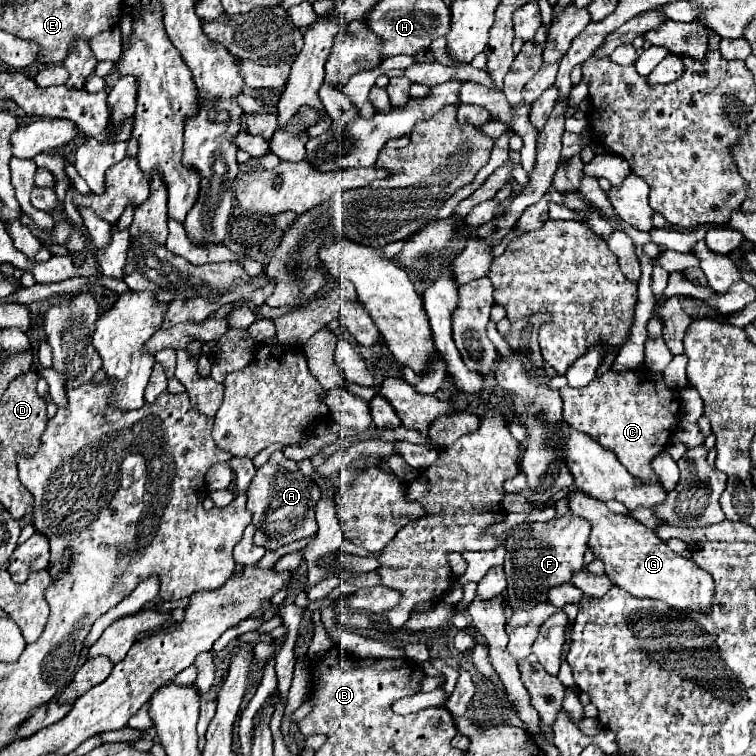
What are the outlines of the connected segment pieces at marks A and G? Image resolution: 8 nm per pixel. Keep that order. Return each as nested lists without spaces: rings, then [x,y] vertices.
[[[274,452],[268,462],[258,468],[246,494],[246,510],[252,514],[252,524],[256,526],[256,546],[262,546],[266,550],[278,550],[286,544],[316,534],[318,526],[314,520],[314,508],[320,500],[320,488],[312,478],[298,472],[296,462],[288,460],[282,452]]]
[[[570,490],[566,498],[568,510],[592,524],[588,544],[594,550],[594,554],[604,562],[606,574],[610,574],[610,580],[618,588],[630,592],[636,598],[660,600],[674,610],[710,614],[714,580],[706,570],[702,570],[696,562],[672,552],[668,544],[656,536],[654,530],[646,528],[636,518],[628,514],[614,514],[606,508],[604,502],[594,500],[580,490]]]

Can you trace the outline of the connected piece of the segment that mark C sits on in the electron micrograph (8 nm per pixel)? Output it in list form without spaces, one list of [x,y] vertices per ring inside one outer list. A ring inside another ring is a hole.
[[[638,370],[638,372],[606,372],[602,378],[592,380],[584,388],[562,388],[562,418],[576,426],[576,430],[592,436],[602,448],[616,454],[626,470],[642,482],[656,484],[658,476],[652,468],[652,460],[664,452],[670,436],[678,424],[678,394],[670,390],[662,374]]]

